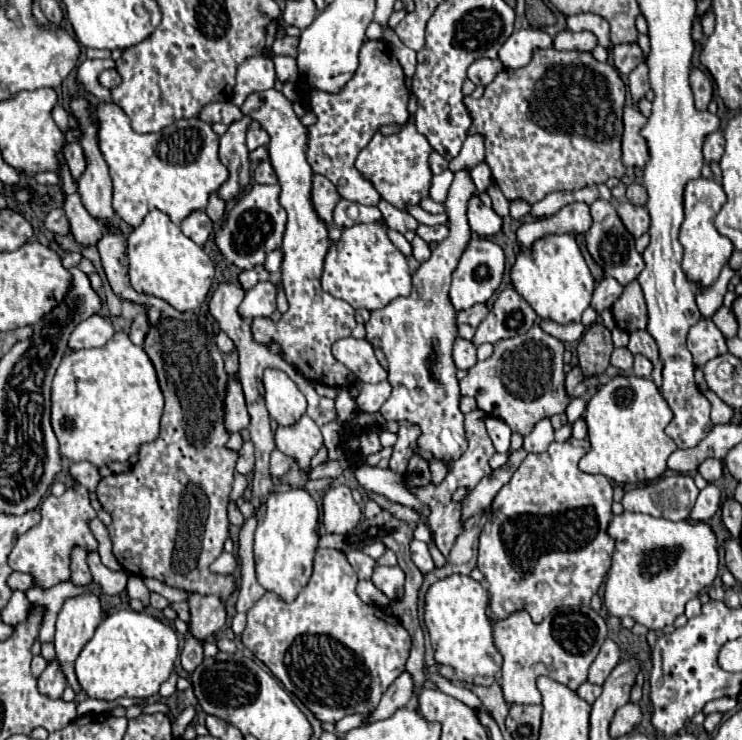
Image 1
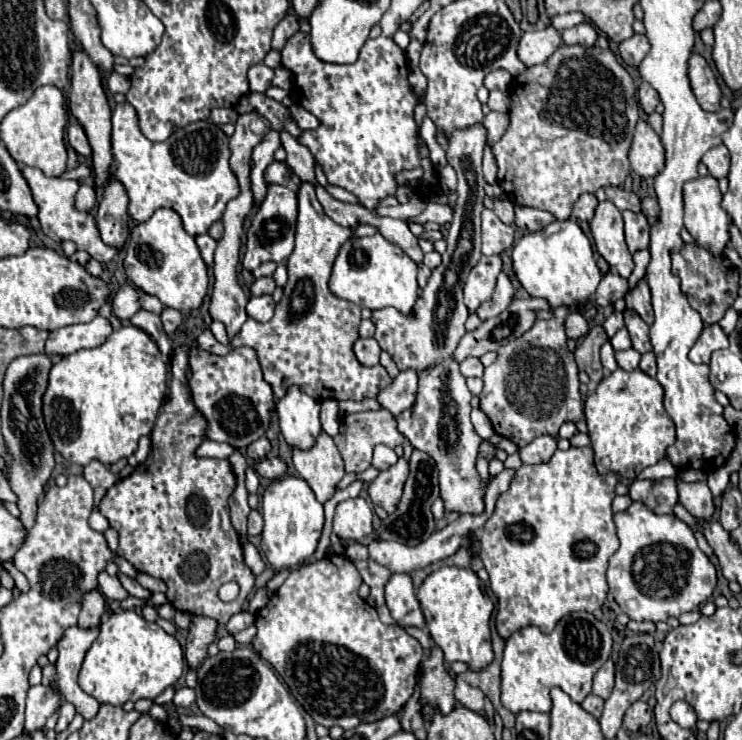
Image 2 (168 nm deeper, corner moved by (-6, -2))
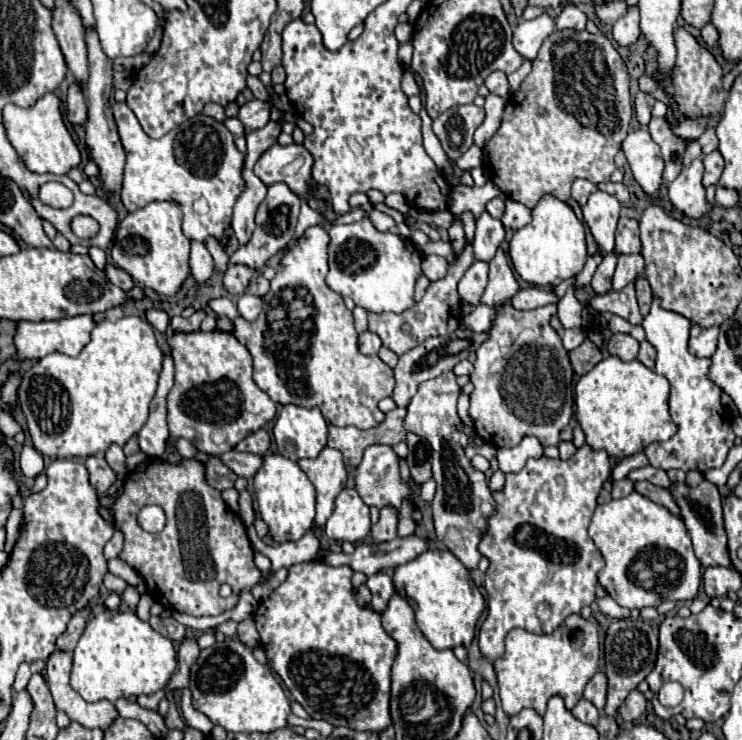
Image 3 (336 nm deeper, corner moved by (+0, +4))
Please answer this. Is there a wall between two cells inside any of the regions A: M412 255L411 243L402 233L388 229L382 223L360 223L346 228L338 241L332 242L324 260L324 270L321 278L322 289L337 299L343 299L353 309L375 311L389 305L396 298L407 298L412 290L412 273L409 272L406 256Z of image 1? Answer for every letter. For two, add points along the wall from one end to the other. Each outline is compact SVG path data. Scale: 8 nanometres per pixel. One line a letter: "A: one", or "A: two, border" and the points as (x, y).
A: two, border (386, 228), (386, 235), (390, 241), (405, 256)

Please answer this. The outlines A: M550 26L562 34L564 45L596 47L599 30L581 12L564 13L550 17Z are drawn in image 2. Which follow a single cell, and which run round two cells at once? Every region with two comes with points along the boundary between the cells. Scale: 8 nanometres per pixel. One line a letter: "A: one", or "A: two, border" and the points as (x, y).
A: two, border (591, 24), (589, 22), (580, 22), (560, 32)

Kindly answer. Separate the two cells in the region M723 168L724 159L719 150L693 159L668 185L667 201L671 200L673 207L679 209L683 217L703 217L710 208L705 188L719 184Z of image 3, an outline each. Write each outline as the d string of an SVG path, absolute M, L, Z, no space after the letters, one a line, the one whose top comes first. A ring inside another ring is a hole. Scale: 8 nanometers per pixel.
M715 150L712 153L704 155L702 160L704 164L703 188L708 188L711 185L717 186L724 168L723 156L721 156L719 150Z
M696 158L690 165L684 166L677 178L668 185L667 201L671 200L673 207L679 209L683 217L700 218L708 213L710 203L702 184L703 174L703 160Z

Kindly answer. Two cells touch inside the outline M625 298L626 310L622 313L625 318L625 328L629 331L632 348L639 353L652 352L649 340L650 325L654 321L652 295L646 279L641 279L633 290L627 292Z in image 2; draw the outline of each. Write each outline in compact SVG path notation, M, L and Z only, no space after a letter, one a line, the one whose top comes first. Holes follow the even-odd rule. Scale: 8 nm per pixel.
M641 279L633 290L627 292L627 296L624 298L626 310L637 313L647 325L653 324L652 295L646 279Z
M625 310L622 314L625 318L625 328L631 337L632 348L641 354L652 352L653 347L649 340L650 326L634 311Z

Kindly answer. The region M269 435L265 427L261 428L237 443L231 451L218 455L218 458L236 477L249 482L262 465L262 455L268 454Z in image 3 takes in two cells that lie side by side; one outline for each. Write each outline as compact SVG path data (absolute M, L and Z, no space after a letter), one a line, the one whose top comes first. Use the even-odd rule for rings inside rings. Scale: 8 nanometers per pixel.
M261 428L258 431L251 433L248 437L245 437L237 446L234 448L237 451L254 453L255 455L265 455L268 454L269 444L270 444L270 434L266 428Z
M235 448L227 453L218 455L219 460L227 466L238 478L245 478L247 482L254 478L262 465L262 456L254 453L237 451Z

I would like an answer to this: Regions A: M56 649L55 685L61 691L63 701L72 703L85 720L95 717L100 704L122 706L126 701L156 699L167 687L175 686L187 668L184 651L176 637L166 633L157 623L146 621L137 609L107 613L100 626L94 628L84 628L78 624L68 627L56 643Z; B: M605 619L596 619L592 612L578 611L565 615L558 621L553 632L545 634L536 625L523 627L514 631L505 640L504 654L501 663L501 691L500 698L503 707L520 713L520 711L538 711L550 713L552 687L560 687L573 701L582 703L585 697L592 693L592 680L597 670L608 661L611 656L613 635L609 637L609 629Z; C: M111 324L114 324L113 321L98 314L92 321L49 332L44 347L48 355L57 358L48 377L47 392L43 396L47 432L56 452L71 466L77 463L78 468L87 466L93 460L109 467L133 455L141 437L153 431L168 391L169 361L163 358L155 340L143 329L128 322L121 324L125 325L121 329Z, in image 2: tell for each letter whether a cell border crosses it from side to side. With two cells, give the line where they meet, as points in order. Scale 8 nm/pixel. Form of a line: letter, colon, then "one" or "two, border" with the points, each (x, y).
A: two, border (100, 626), (98, 635), (84, 655), (77, 676), (78, 684), (99, 704)
B: one
C: two, border (115, 328), (99, 346), (80, 348), (70, 354), (56, 357)

